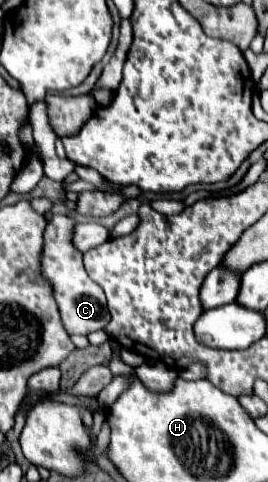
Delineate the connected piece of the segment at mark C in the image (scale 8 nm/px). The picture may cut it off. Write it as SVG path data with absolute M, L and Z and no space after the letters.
M54 215L48 221L48 227L44 231L44 247L40 255L40 269L42 275L50 281L52 293L60 311L60 319L68 335L88 335L92 331L100 331L110 321L110 313L106 307L106 295L104 291L86 275L82 265L82 253L72 245L76 221L66 215Z

